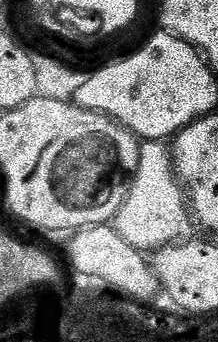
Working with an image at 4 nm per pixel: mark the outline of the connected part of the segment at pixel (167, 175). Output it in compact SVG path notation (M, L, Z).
M144 141L140 162L128 186L128 194L114 218L114 228L126 243L141 251L159 251L191 238L194 217L186 190L180 184L169 146L162 141Z

